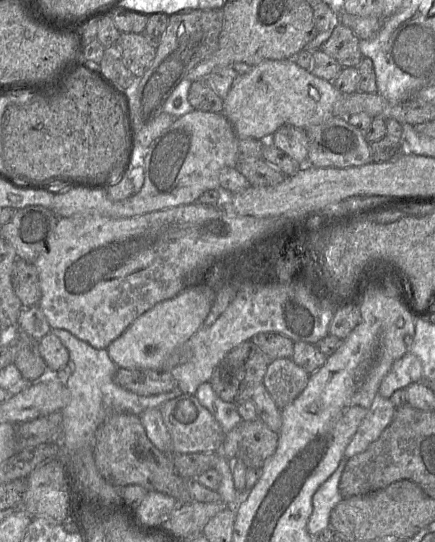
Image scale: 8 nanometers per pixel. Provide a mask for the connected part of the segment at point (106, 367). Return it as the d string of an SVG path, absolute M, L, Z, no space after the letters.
M51 328L50 333L58 337L68 350L69 361L67 366L70 367L72 371L66 385L70 391L70 400L60 411L62 414L63 432L60 439L60 456L58 458L62 458L67 466L75 466L75 459L83 447L93 447L93 441L97 429L110 415L114 413L129 413L140 417L144 411L155 407L159 408L166 401L183 394L178 389L168 393L151 396L142 396L128 391L114 382L114 375L118 367L110 359L106 349L96 349L63 329Z

